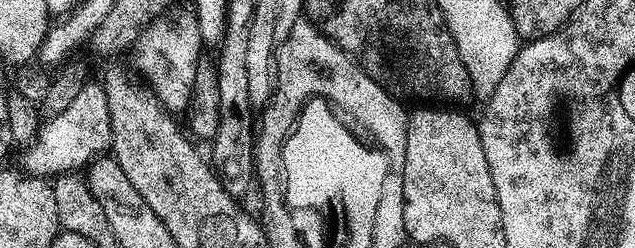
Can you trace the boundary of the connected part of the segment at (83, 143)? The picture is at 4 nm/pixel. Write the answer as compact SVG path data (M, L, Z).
M86 82L78 98L62 114L45 119L41 123L35 140L23 149L23 171L30 176L55 178L61 174L72 174L83 169L97 156L107 153L112 142L110 110L106 102L103 83Z

